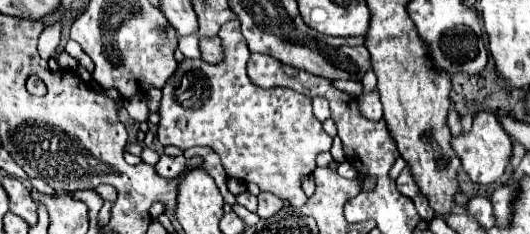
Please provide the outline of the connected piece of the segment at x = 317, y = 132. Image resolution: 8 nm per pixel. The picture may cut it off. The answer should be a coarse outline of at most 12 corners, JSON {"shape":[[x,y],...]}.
{"shape":[[236,19],[224,59],[166,81],[158,141],[214,149],[292,207],[332,137],[306,95],[262,89]]}

